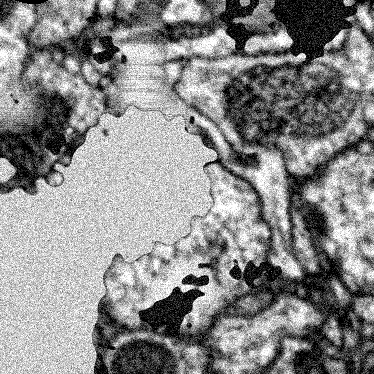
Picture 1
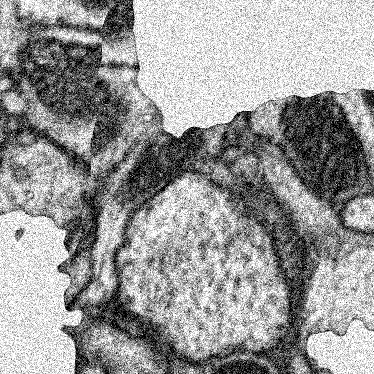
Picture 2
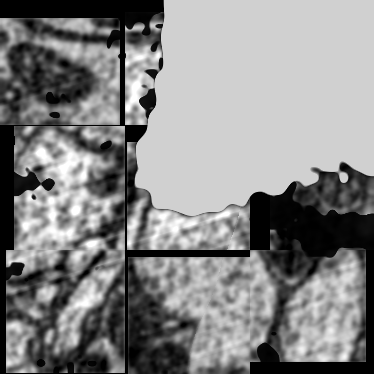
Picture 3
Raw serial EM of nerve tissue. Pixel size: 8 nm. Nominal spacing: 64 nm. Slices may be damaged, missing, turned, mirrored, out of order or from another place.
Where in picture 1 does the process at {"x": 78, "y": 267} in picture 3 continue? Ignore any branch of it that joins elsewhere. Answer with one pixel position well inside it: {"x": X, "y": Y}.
{"x": 302, "y": 243}

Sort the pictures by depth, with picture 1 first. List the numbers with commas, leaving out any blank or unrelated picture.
1, 2, 3

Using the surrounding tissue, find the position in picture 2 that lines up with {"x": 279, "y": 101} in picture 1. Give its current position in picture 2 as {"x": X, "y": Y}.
{"x": 82, "y": 79}

